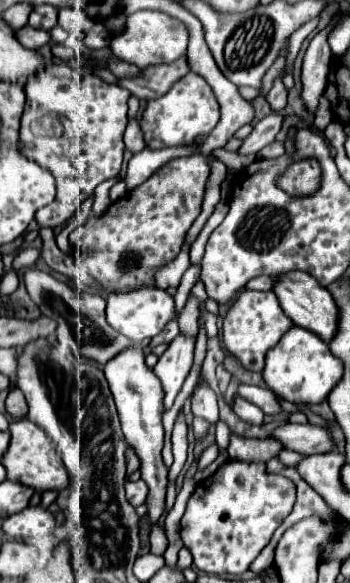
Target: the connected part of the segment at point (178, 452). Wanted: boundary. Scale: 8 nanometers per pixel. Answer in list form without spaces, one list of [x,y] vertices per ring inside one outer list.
[[[179,413],[177,421],[175,421],[175,427],[173,427],[173,435],[171,435],[173,457],[175,457],[175,461],[173,461],[171,469],[169,469],[171,479],[175,479],[181,473],[181,469],[183,469],[183,465],[187,461],[187,431],[189,431],[189,427],[185,423],[185,415]]]

